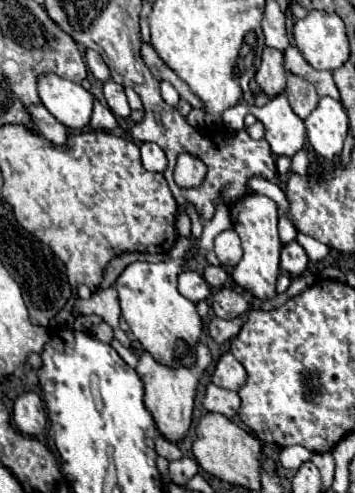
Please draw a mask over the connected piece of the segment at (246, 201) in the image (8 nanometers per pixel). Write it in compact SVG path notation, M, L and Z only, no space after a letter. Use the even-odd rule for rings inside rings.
M245 195L235 205L231 205L231 219L233 229L243 243L243 259L233 269L233 281L249 291L259 301L275 299L277 291L277 277L279 277L279 251L281 239L277 233L277 205L265 195Z

